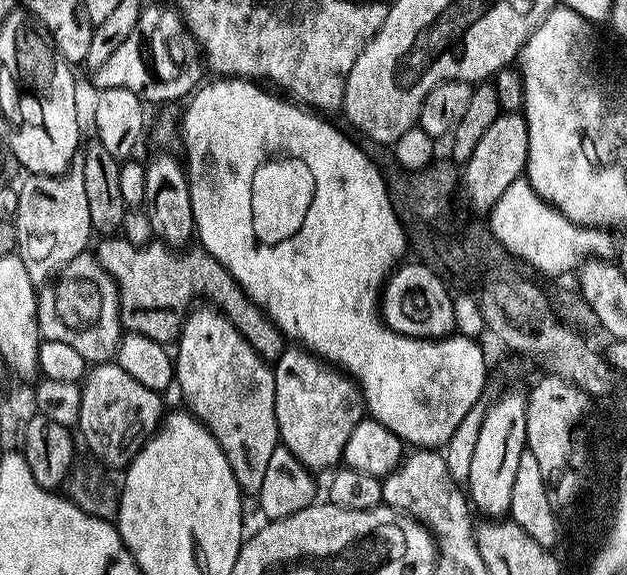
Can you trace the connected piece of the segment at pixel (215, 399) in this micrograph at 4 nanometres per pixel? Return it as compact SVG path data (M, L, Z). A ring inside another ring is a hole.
M203 303L198 307L192 308L187 316L183 318L183 329L179 332L179 340L177 348L174 350L173 360L175 363L175 381L177 389L183 392L183 401L191 416L197 418L202 425L213 435L213 439L217 439L217 443L221 447L221 451L225 451L225 455L229 459L229 467L233 471L233 475L237 479L239 488L244 494L257 495L261 491L261 482L265 479L265 470L269 463L273 451L281 443L279 440L279 432L277 431L277 411L275 410L275 370L261 355L257 355L257 351L253 351L253 347L249 347L249 343L241 335L241 331L237 331L237 327L233 327L233 323L229 323L229 319L225 314L220 313L218 309L210 304Z

